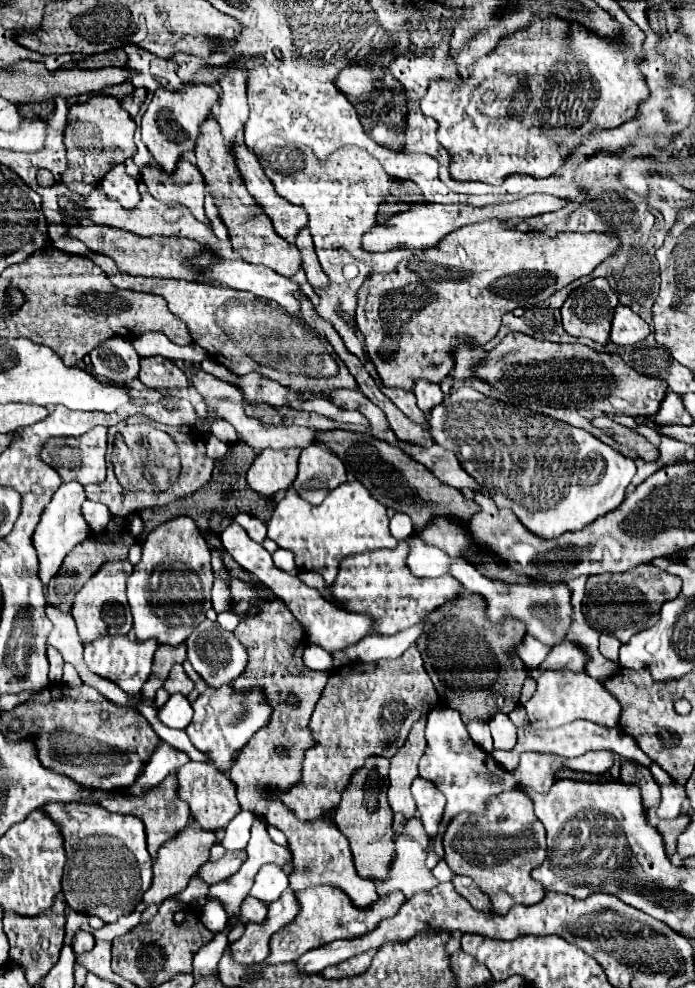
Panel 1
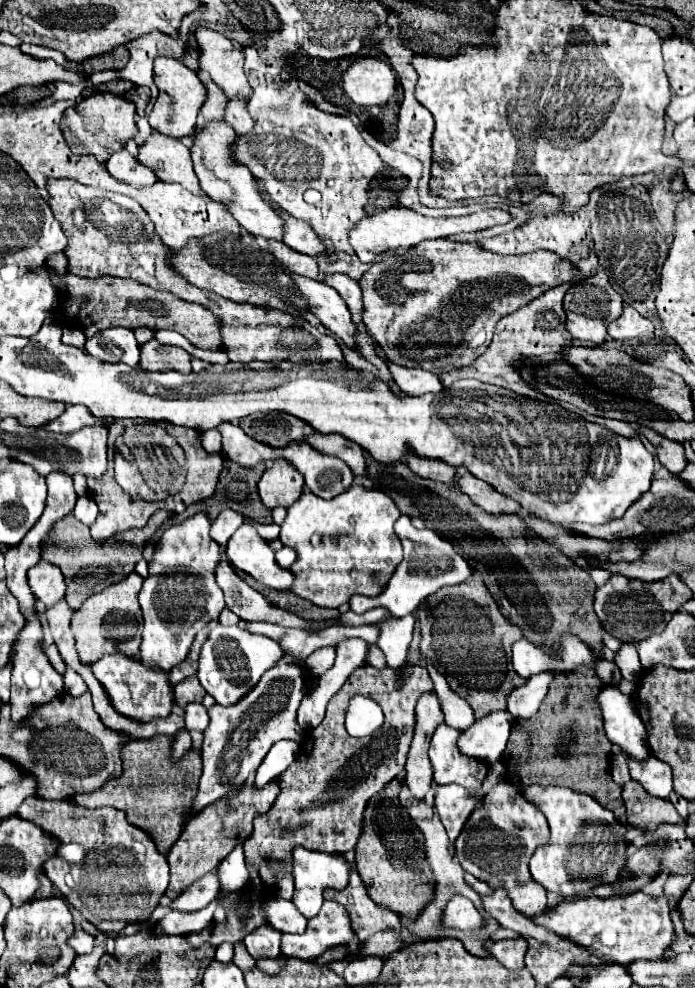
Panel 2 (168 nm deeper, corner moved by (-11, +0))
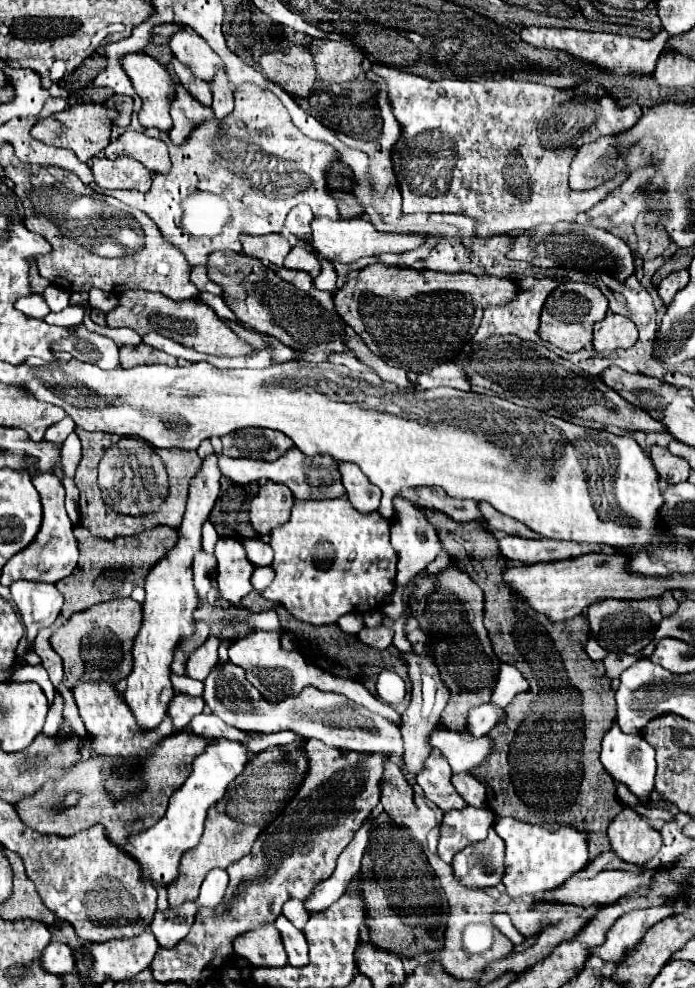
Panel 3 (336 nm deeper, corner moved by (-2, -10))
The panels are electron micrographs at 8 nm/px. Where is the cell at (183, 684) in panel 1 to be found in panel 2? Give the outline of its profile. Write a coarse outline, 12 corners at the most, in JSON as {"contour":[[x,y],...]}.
{"contour":[[197,676],[175,684],[175,702],[181,710],[201,702],[207,694]]}

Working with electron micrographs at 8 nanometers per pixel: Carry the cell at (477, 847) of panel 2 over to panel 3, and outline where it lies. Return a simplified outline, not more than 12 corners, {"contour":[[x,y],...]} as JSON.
{"contour":[[504,840],[468,844],[452,860],[468,888],[496,886],[504,874]]}

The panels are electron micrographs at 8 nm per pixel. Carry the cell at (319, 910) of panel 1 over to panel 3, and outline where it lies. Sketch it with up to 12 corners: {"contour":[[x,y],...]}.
{"contour":[[272,924],[238,936],[234,952],[254,966],[288,964]]}

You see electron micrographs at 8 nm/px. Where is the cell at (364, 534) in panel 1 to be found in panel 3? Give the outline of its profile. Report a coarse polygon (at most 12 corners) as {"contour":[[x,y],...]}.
{"contour":[[296,500],[262,592],[322,626],[394,590],[390,522]]}

